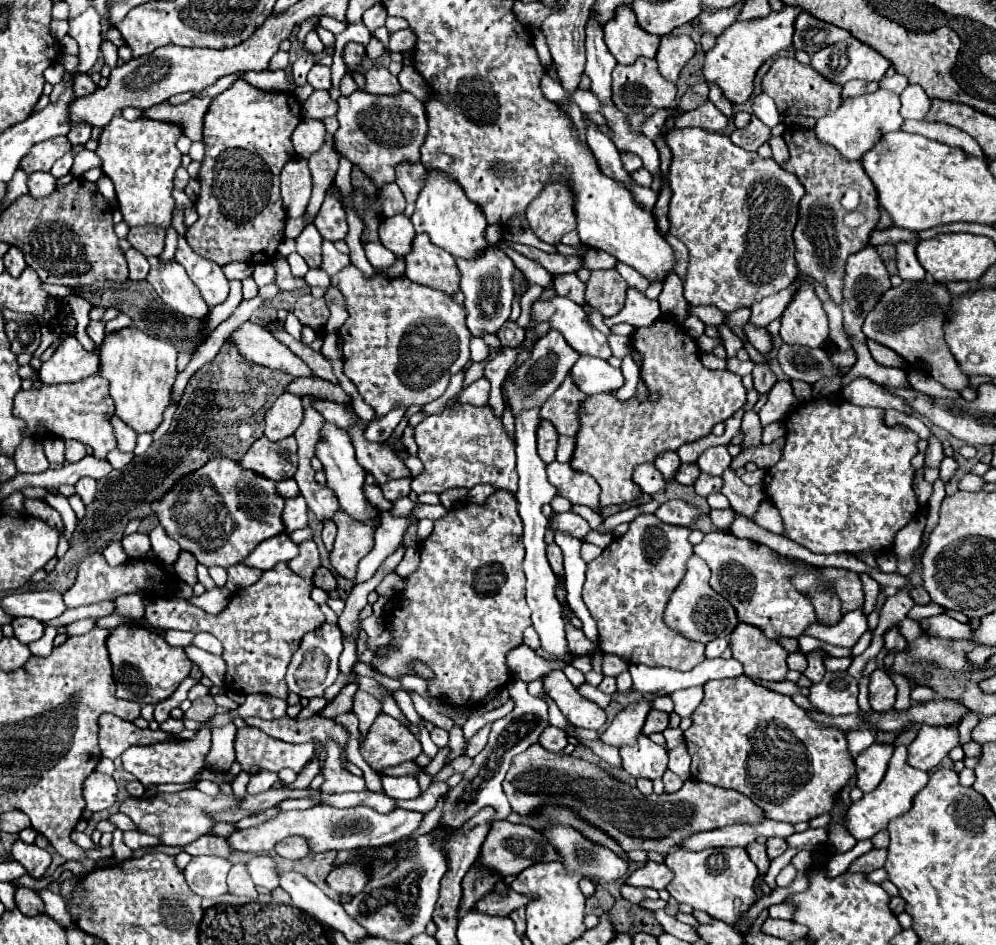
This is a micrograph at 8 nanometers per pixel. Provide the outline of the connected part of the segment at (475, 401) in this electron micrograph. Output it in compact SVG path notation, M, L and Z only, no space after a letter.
M483 377L479 381L475 381L473 385L469 385L457 403L471 403L471 405L487 405L487 399L489 399L489 389L491 389L491 383Z

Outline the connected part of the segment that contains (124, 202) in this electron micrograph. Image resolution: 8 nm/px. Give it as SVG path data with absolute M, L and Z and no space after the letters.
M117 115L109 125L105 125L99 137L97 155L103 161L103 173L115 183L119 209L123 213L123 221L129 227L153 225L169 229L171 213L175 209L175 201L171 197L173 175L181 165L181 153L175 147L175 141L181 135L183 133L179 125L153 121L147 117L127 121Z

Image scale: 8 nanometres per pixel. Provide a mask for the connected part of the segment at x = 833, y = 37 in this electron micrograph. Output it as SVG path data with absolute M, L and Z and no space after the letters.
M799 13L795 21L795 33L793 33L793 47L801 49L805 53L815 53L827 45L833 45L837 41L845 41L851 37L849 31L839 29L831 23L819 21L809 13Z

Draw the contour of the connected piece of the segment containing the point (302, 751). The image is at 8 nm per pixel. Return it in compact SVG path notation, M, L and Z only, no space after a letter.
M243 727L237 729L235 735L235 759L241 765L241 769L249 775L257 775L261 771L281 771L281 769L291 769L295 771L295 775L299 775L305 765L313 759L315 755L315 741L307 741L307 743L285 743L279 739L273 739L269 735L265 735L261 729L257 727Z

